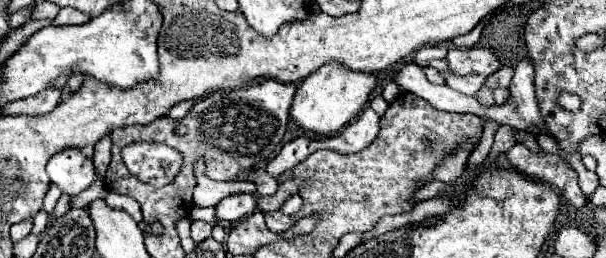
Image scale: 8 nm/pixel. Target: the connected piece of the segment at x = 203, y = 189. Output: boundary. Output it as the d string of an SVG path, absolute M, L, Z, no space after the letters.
M201 176L201 178L197 178L197 186L195 186L195 192L193 192L193 202L199 208L215 206L225 196L231 196L231 194L237 194L237 192L255 192L255 184L245 182L245 180L215 182L207 176Z

